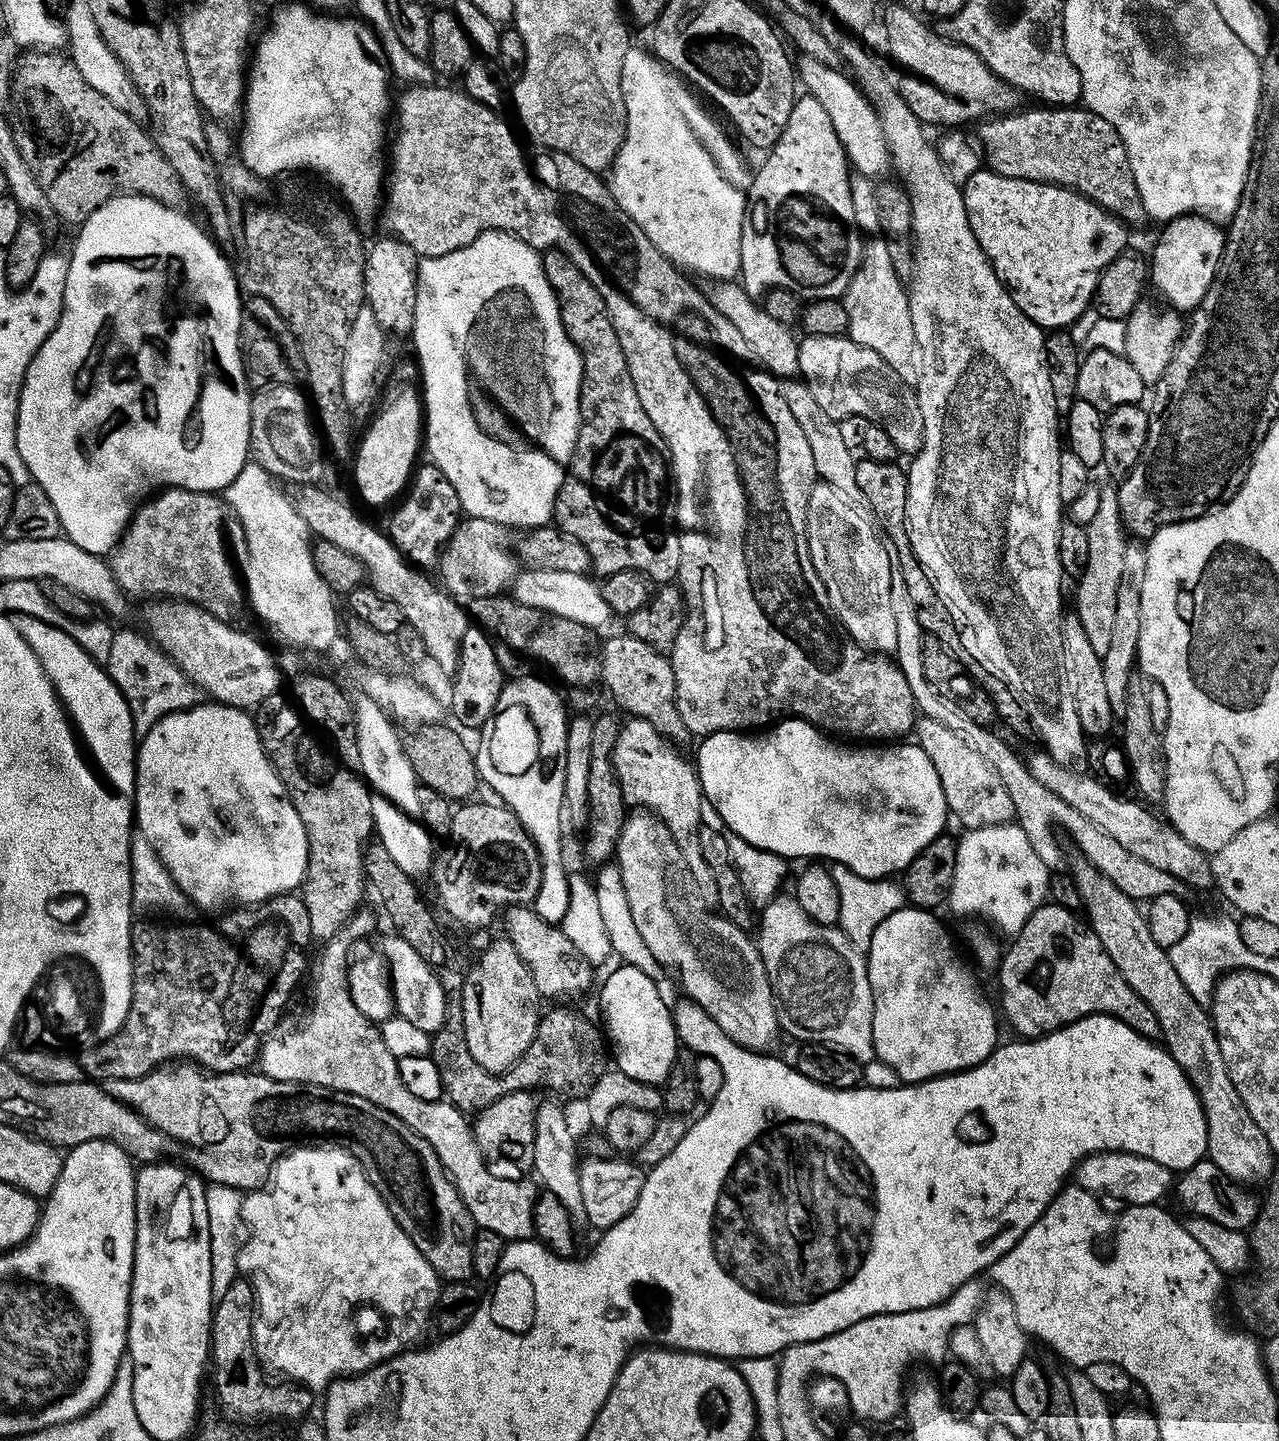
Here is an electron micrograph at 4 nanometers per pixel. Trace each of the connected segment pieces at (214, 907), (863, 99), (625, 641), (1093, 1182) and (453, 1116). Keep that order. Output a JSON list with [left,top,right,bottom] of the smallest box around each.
[[130,702,308,918],[798,55,893,178],[600,634,689,742],[1074,1152,1174,1205],[259,911,537,1242]]

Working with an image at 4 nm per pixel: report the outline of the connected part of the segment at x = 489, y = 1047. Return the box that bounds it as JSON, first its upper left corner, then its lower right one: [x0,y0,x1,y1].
[458,938,542,1074]

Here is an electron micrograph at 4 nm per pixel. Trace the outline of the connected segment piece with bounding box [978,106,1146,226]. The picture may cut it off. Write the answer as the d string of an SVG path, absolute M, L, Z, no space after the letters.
M1036 106L1028 108L1025 112L1013 110L1007 114L996 114L985 119L979 125L980 136L978 144L982 149L982 160L991 171L1006 178L1018 178L1030 182L1043 184L1059 184L1061 188L1072 188L1090 198L1100 208L1118 217L1125 225L1140 224L1146 220L1144 206L1140 201L1140 194L1136 189L1132 167L1126 154L1126 146L1106 122L1098 114L1083 106Z

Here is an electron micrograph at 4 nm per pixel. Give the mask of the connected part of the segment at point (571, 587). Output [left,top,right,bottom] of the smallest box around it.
[510,570,614,630]

